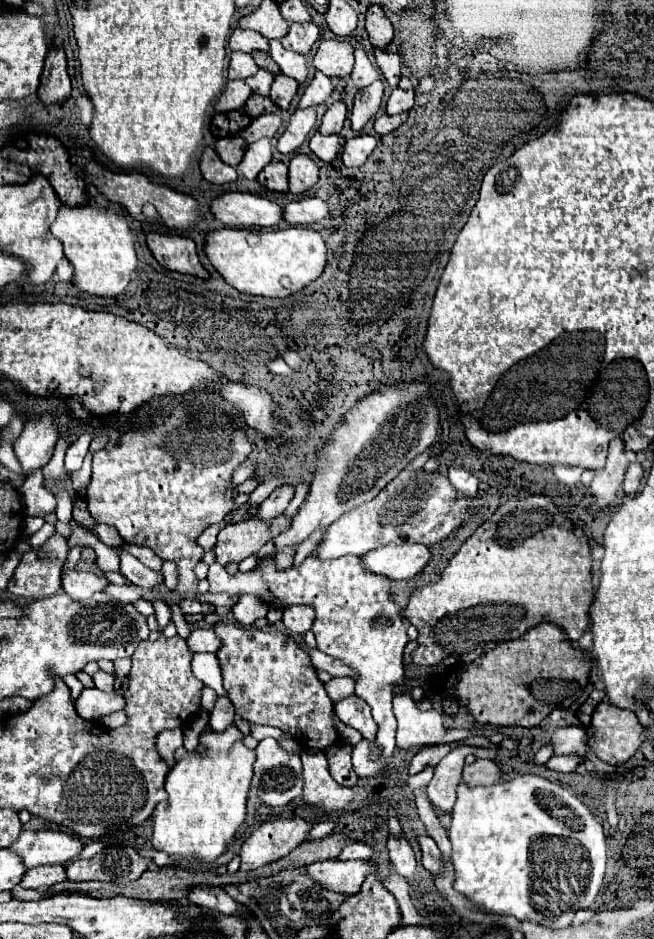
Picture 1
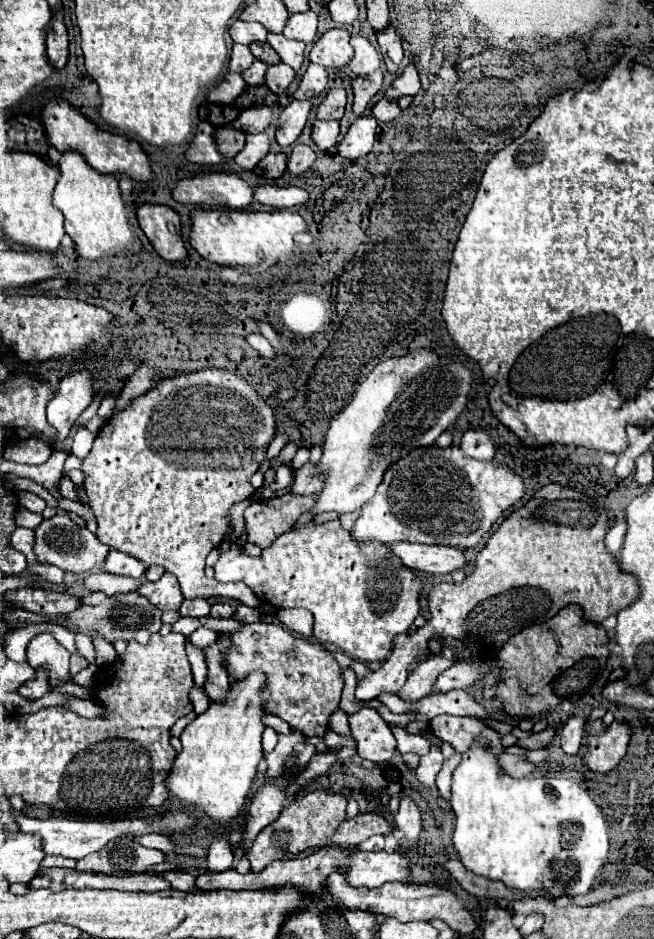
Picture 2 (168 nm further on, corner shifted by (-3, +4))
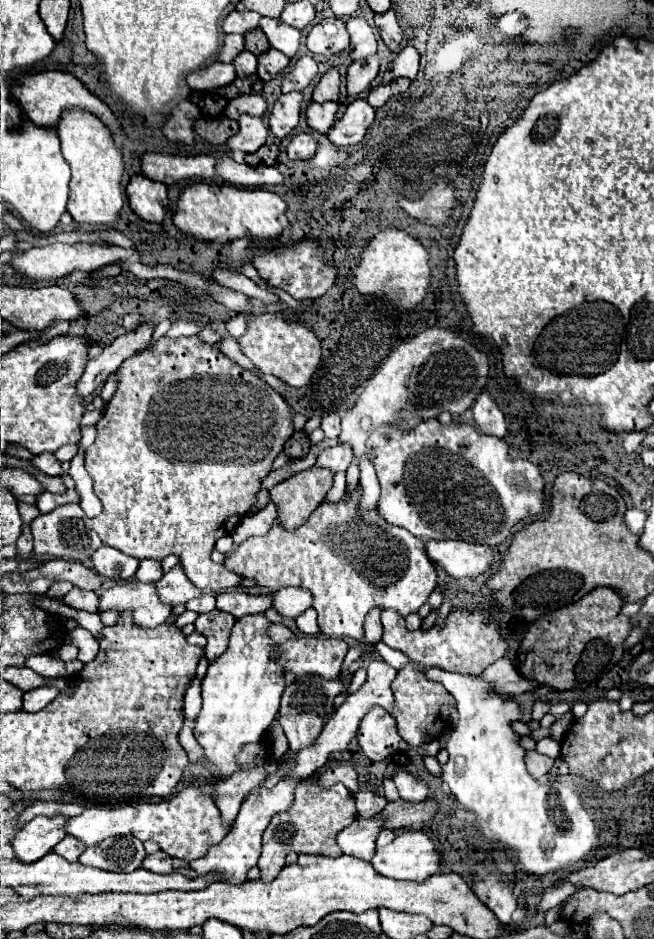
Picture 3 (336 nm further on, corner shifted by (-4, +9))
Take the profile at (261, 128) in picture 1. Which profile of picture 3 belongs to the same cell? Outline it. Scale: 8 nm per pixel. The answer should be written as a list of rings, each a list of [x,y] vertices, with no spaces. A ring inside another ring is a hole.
[[[240,95],[236,99],[232,99],[228,103],[228,107],[224,109],[224,115],[228,119],[234,119],[238,121],[240,115],[256,115],[256,117],[262,117],[266,111],[266,99],[260,97],[260,95]]]

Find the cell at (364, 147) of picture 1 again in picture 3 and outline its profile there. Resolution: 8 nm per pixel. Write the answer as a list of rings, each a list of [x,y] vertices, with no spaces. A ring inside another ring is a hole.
[[[356,99],[346,107],[346,113],[342,119],[338,119],[328,133],[328,139],[336,147],[348,147],[348,145],[358,145],[364,135],[368,133],[368,127],[374,121],[374,107],[368,105],[364,99]]]

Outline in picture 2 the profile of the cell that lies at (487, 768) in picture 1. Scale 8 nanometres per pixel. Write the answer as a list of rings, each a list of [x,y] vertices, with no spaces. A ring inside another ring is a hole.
[[[507,752],[499,756],[499,764],[503,764],[503,770],[507,770],[507,774],[511,774],[513,778],[525,778],[535,770],[535,764],[529,762],[525,756],[515,756]]]

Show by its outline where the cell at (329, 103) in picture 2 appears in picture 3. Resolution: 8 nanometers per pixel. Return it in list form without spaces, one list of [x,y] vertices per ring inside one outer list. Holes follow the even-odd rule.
[[[330,69],[316,85],[312,99],[316,103],[326,103],[326,101],[338,101],[338,97],[340,97],[340,75],[336,69]]]

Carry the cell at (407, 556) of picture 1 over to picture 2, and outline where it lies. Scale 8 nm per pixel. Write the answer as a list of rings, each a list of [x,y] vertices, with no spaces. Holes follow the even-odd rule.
[[[399,542],[391,550],[403,560],[411,570],[427,574],[451,574],[467,566],[465,552],[451,546],[427,546],[415,542]]]

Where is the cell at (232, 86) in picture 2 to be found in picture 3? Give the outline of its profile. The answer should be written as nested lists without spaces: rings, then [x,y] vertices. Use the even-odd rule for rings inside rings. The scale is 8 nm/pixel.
[[[214,61],[212,65],[190,73],[186,77],[186,83],[190,85],[190,89],[196,89],[196,91],[214,91],[230,85],[234,79],[236,79],[234,65]]]

